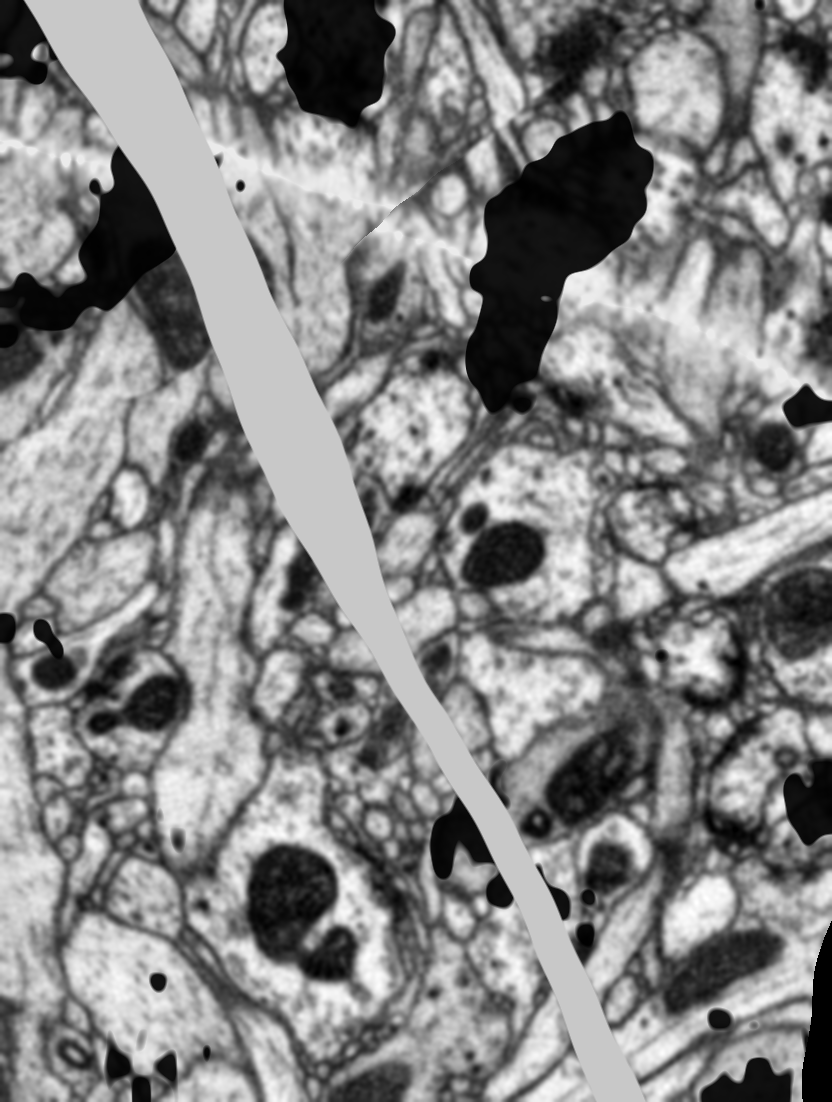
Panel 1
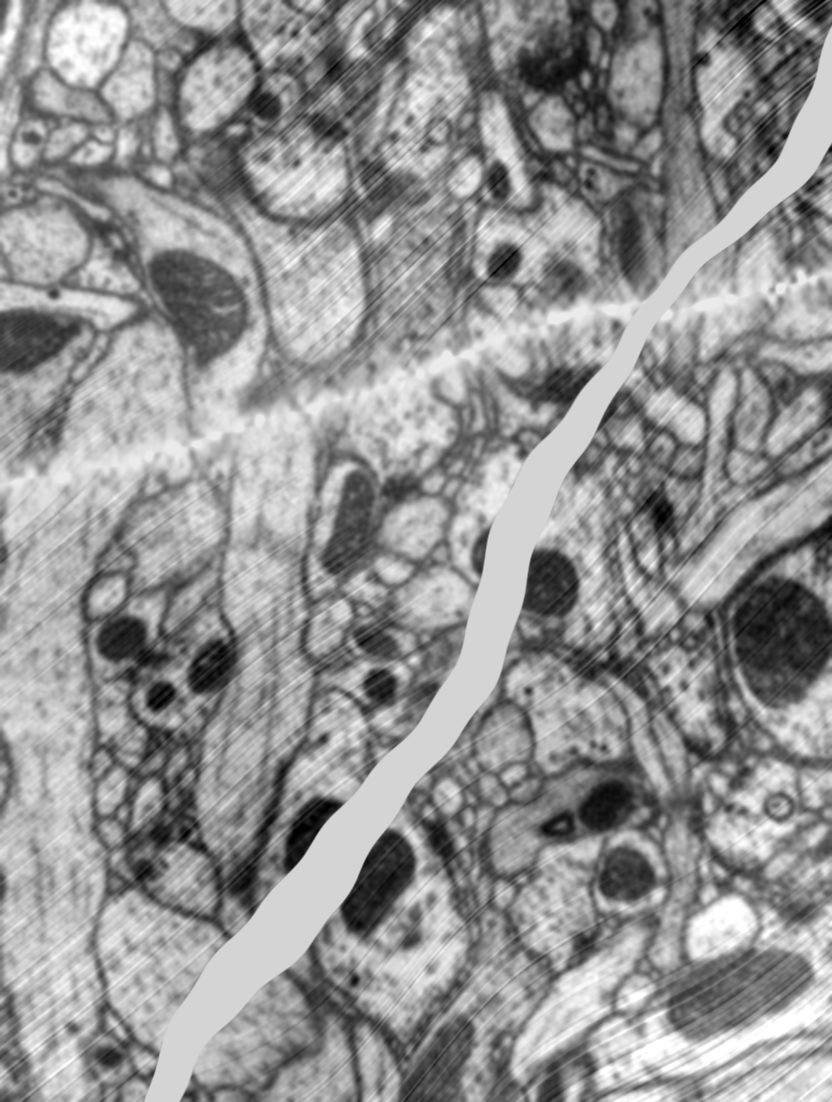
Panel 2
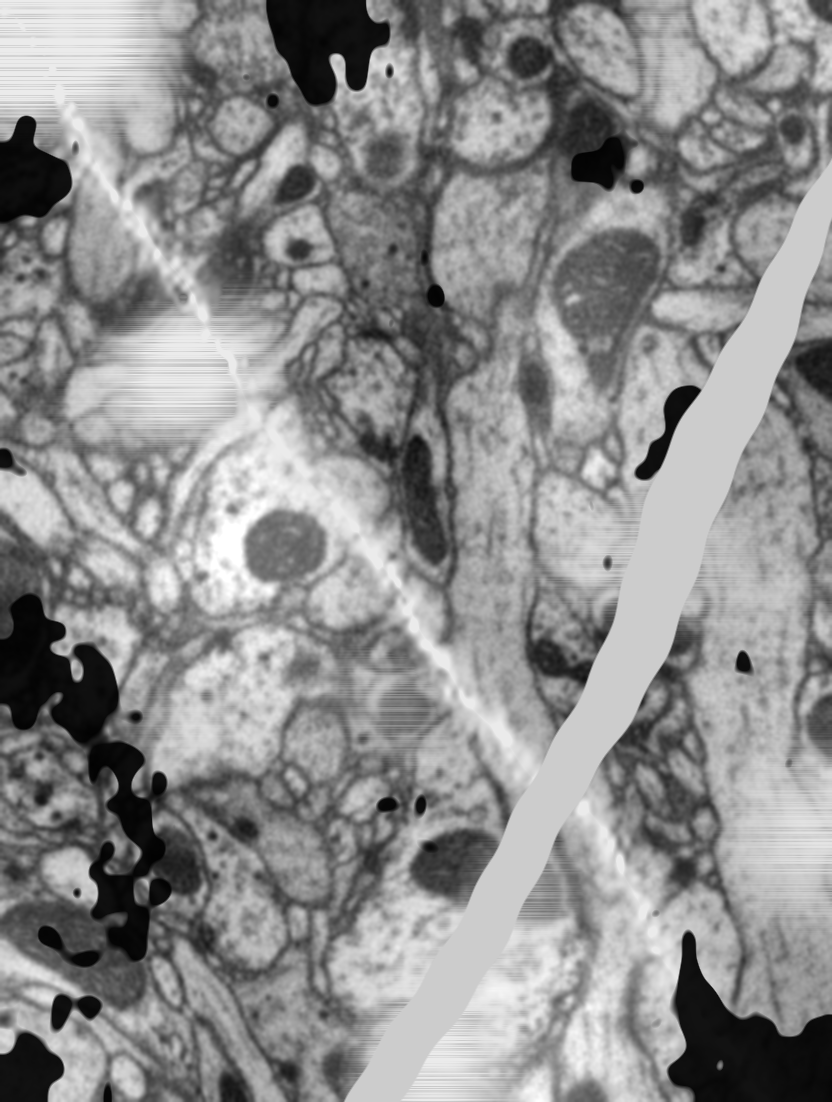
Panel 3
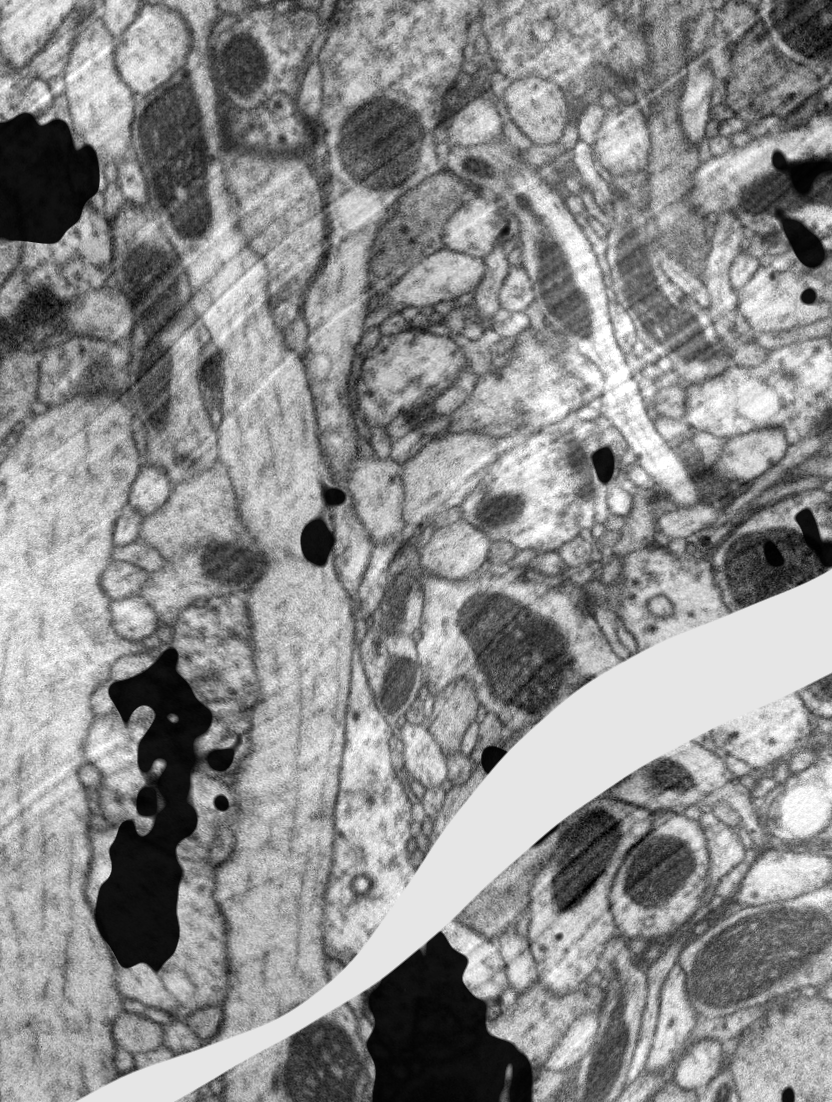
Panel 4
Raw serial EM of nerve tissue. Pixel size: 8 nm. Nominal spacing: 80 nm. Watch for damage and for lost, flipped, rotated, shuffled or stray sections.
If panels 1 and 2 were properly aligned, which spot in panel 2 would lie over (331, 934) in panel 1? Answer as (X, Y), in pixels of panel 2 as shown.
(413, 907)

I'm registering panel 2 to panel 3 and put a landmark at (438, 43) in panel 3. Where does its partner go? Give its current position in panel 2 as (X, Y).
(358, 79)

